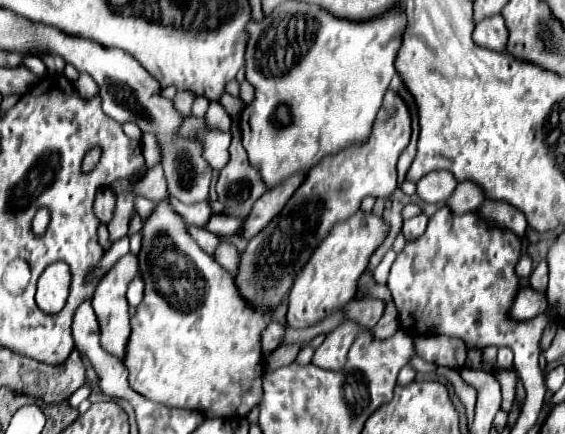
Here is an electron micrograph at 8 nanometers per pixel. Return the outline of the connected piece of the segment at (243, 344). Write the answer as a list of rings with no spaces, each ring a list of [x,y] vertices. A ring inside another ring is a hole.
[[[167,200],[159,202],[155,212],[151,214],[151,218],[147,220],[147,224],[141,230],[143,234],[143,248],[139,252],[139,270],[141,276],[145,280],[145,298],[143,302],[137,306],[137,314],[131,318],[131,338],[127,344],[127,356],[125,356],[125,366],[129,370],[129,386],[139,392],[141,396],[155,400],[159,404],[171,406],[171,408],[185,408],[185,410],[199,410],[203,416],[207,418],[247,418],[249,412],[261,404],[261,376],[263,376],[263,354],[261,354],[261,332],[267,328],[265,316],[259,316],[259,312],[251,312],[251,304],[247,304],[247,300],[243,300],[243,296],[239,296],[239,290],[235,288],[235,280],[233,276],[223,270],[213,256],[205,254],[193,240],[191,236],[185,232],[185,222],[181,220],[179,214],[173,212],[171,204]]]

